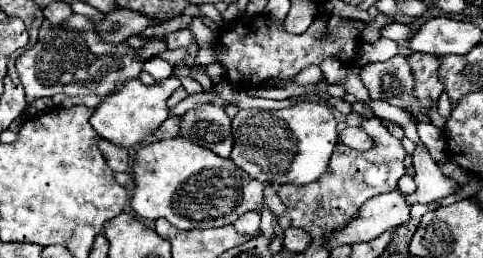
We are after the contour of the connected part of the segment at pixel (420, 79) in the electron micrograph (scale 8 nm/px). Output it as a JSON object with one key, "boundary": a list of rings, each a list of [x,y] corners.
{"boundary":[[[411,53],[407,57],[407,63],[409,63],[409,67],[413,71],[413,77],[415,77],[413,95],[421,105],[419,113],[413,115],[413,121],[415,123],[431,123],[427,111],[437,105],[437,101],[443,93],[443,85],[441,85],[439,75],[437,75],[439,59],[429,57],[425,53]]]}

